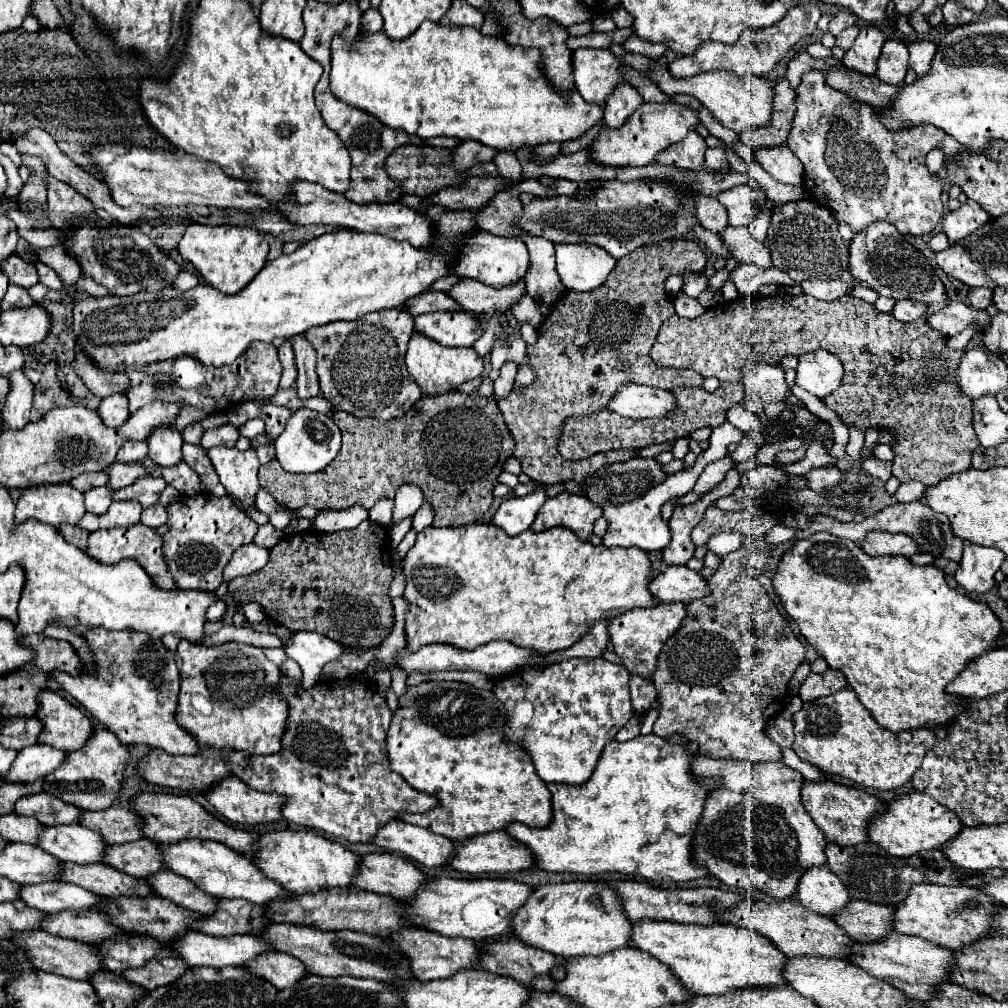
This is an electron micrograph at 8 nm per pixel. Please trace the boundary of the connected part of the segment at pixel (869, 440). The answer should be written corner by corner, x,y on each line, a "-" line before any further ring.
869,428
865,432
864,446
861,450
861,455
864,458
869,458
873,455
873,450
878,444
878,430

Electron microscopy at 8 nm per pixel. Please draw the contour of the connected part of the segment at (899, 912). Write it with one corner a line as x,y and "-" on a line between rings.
919,884
909,888
909,896
905,900
901,900
901,904
893,904
893,928
899,934
907,934
907,936
919,936
923,940
929,940
941,948
949,948
953,952
957,952
957,948
961,948
963,944
971,944
975,940
979,940
981,936
989,936
993,934
989,924
991,924
991,910
995,908
993,900
983,894
977,888
969,888
969,886
937,886
937,884

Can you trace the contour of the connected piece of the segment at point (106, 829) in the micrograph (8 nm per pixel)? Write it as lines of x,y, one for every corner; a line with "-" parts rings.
119,800
113,802
107,810
83,812
79,824
99,832
107,844
125,844
143,836
141,818
137,818
133,810
129,810
129,806

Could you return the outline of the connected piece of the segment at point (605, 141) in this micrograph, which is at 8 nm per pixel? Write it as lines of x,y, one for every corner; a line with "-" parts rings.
641,104
621,128
601,126
591,142
591,160
601,166
647,166
661,150
683,140
689,130
695,130
697,124
697,114
681,104

